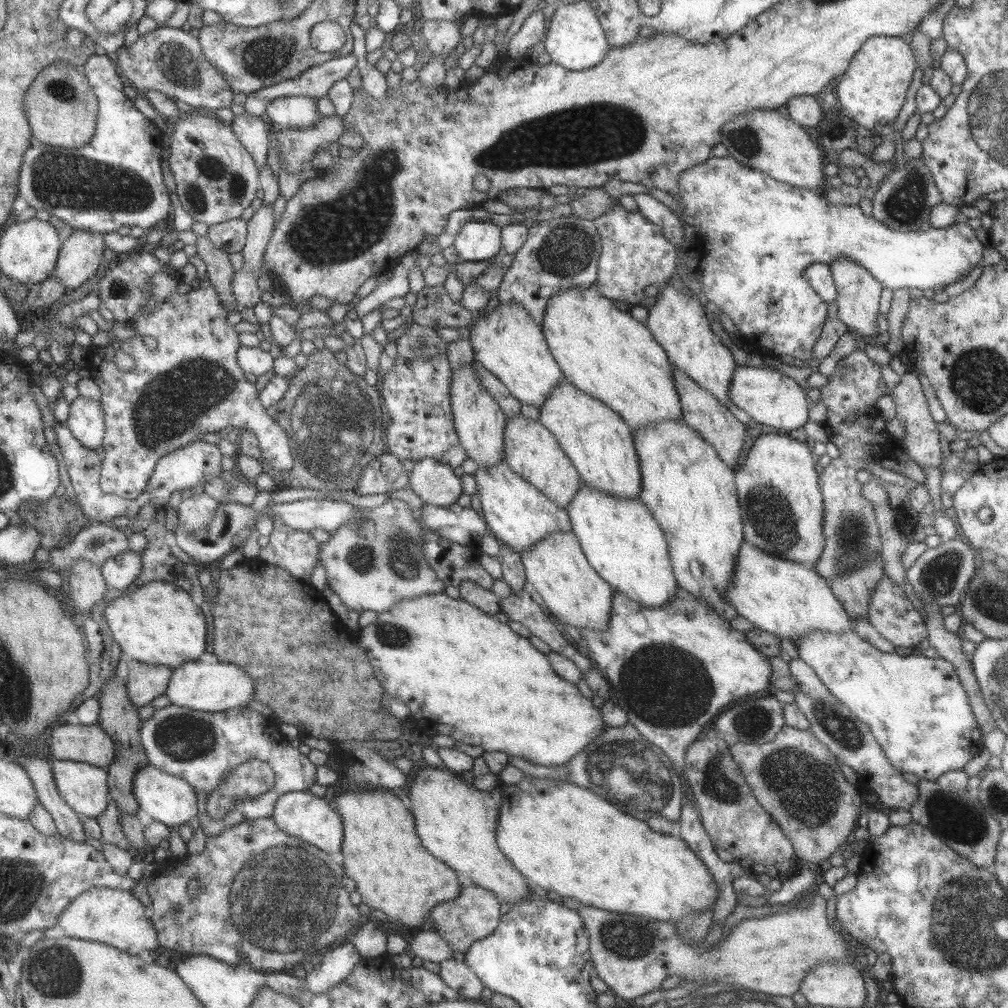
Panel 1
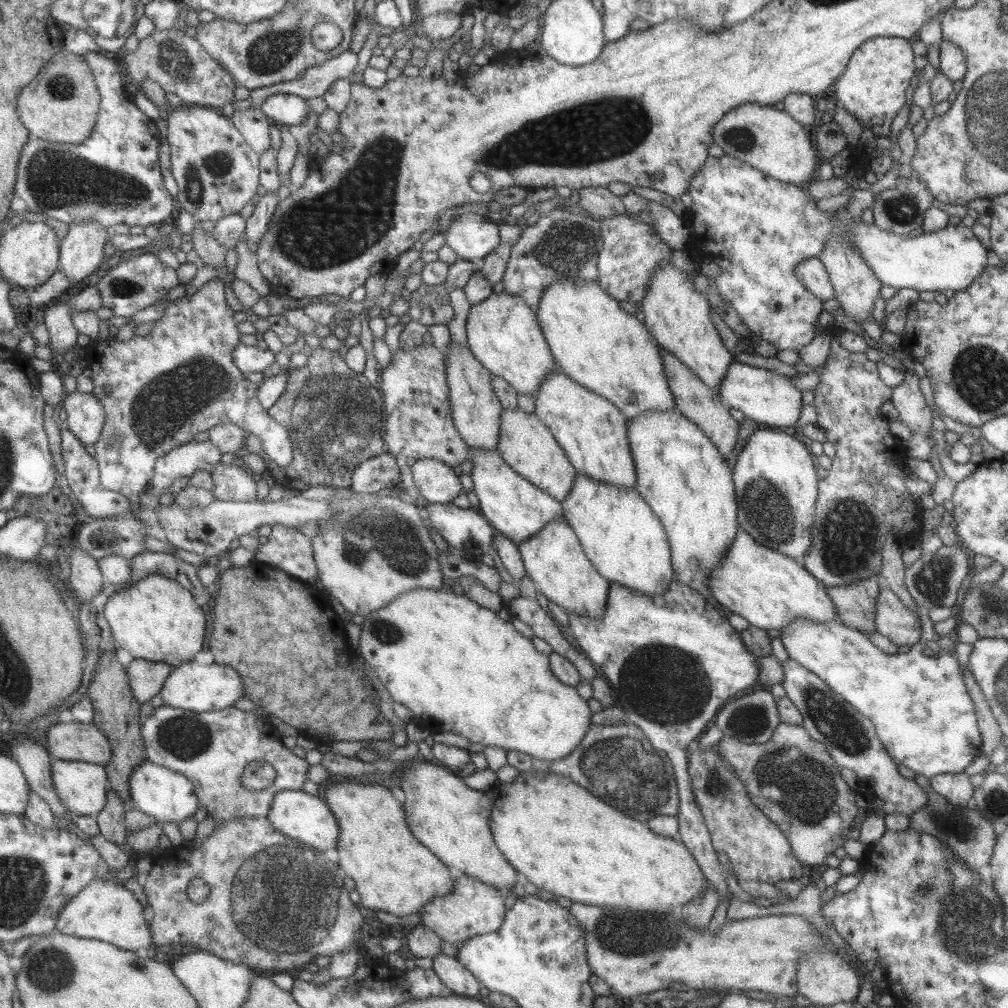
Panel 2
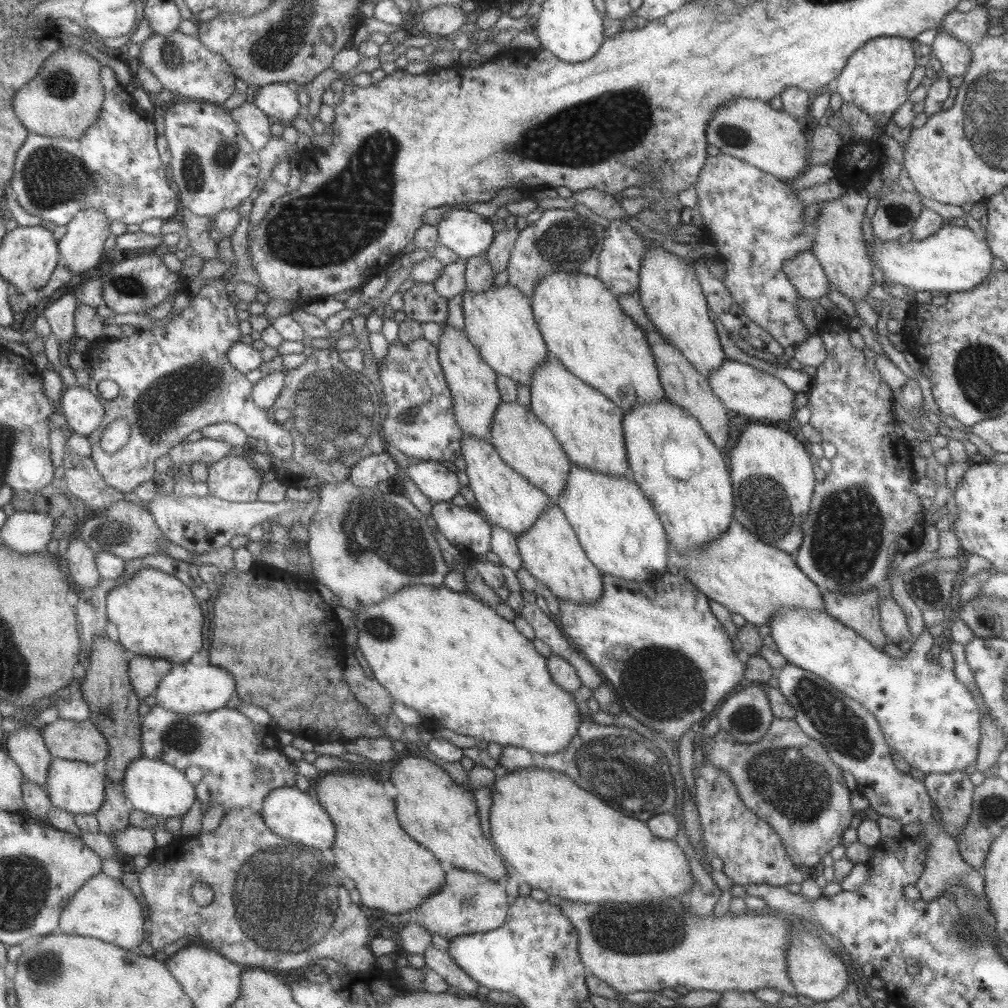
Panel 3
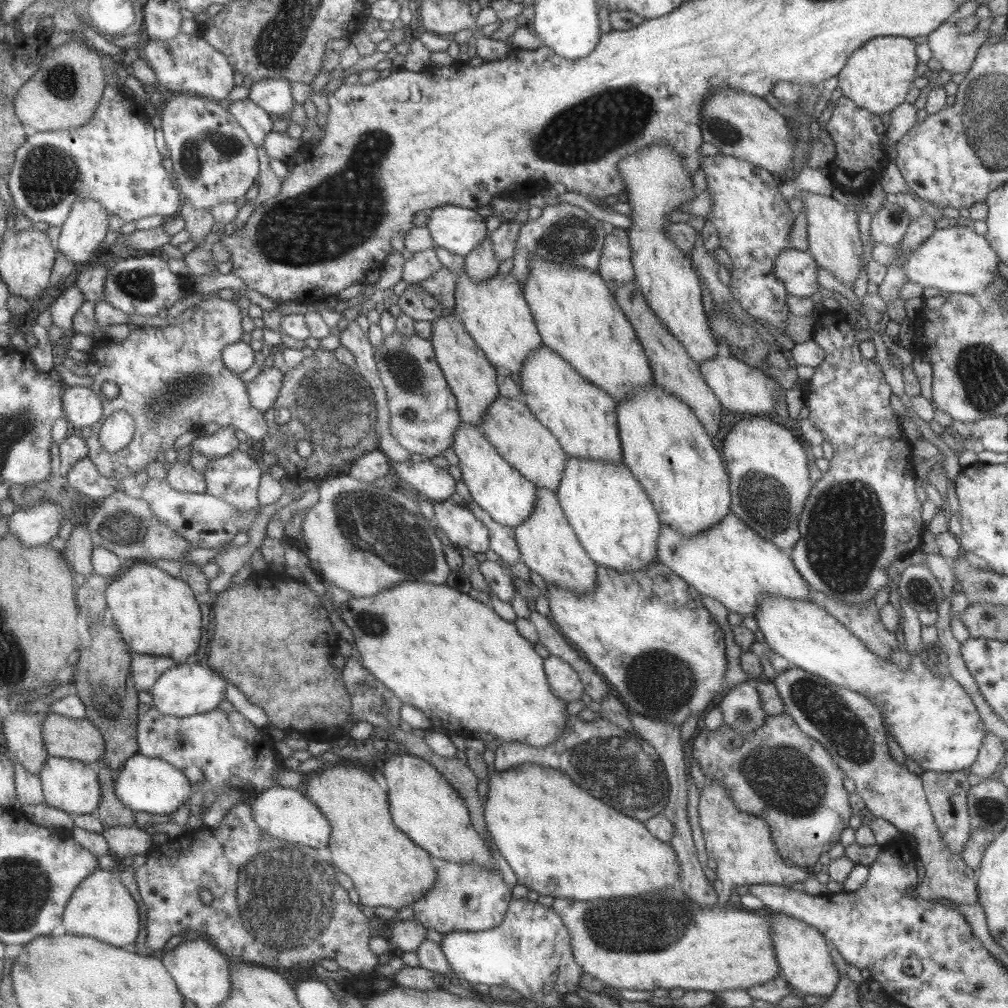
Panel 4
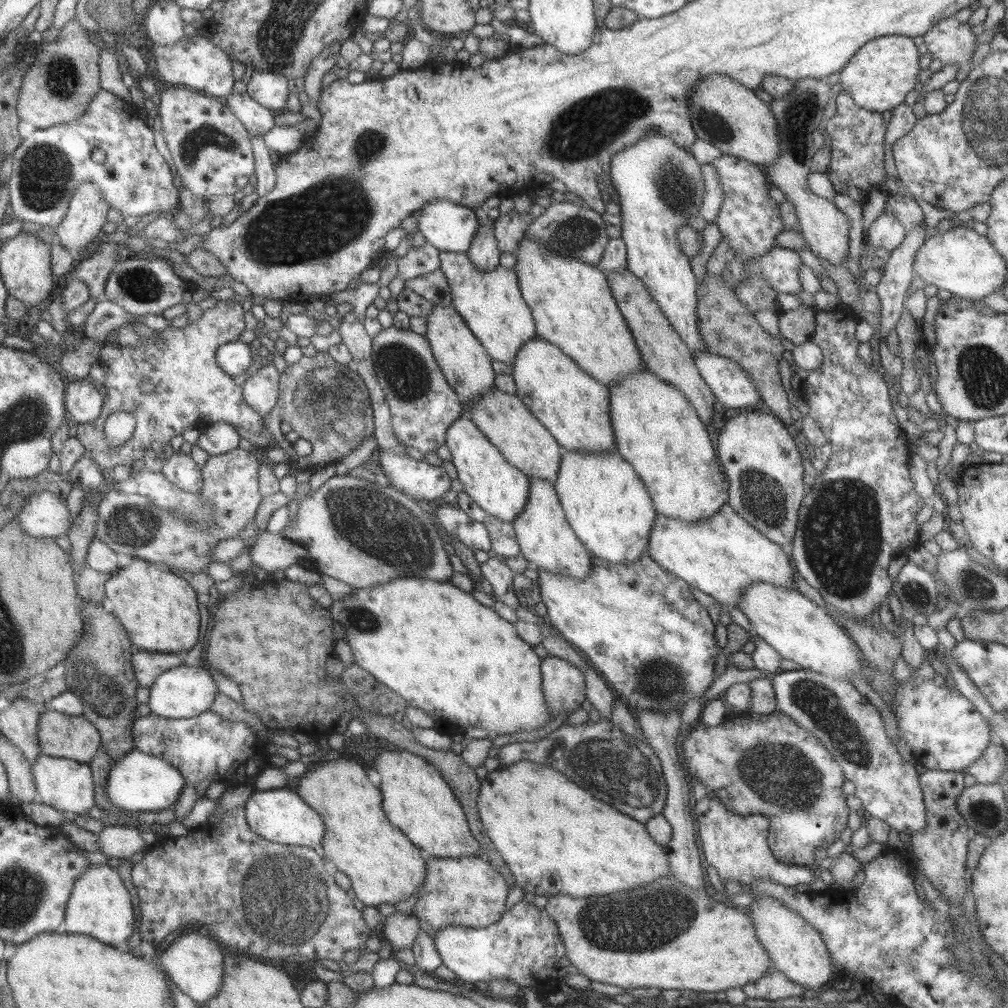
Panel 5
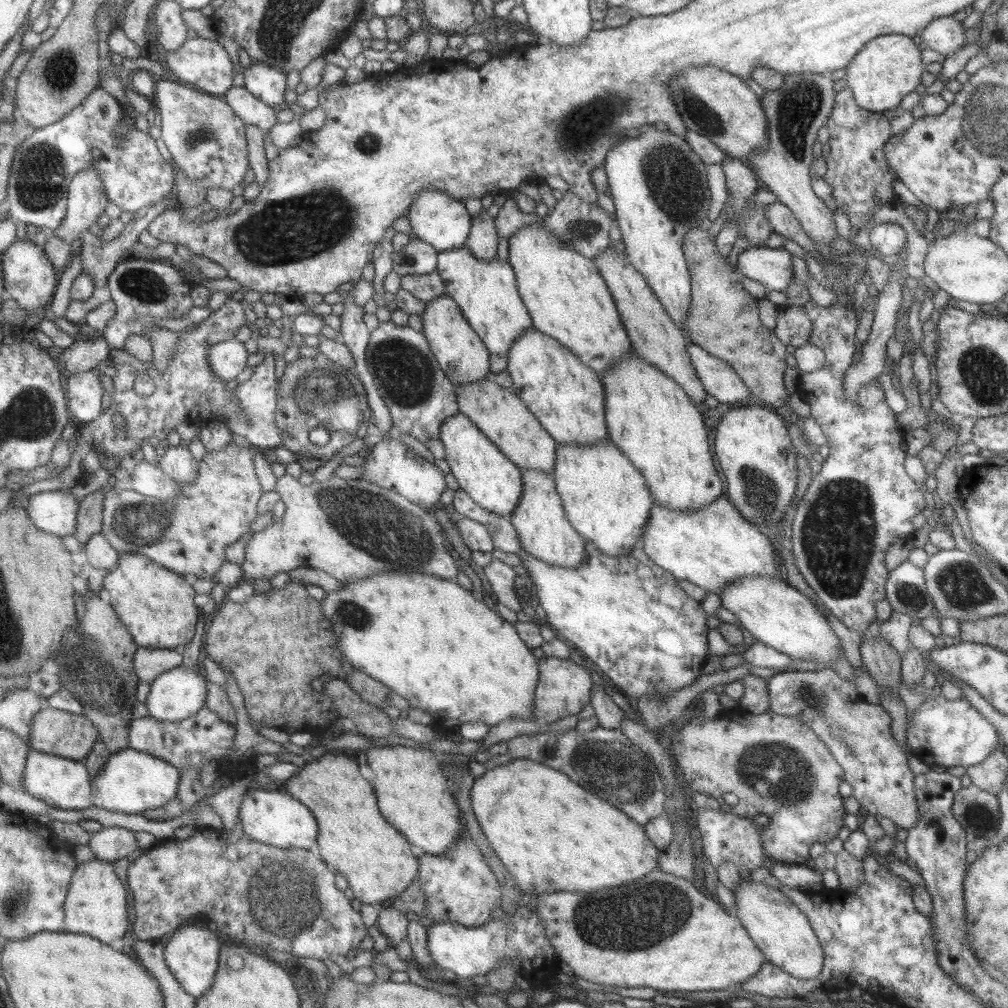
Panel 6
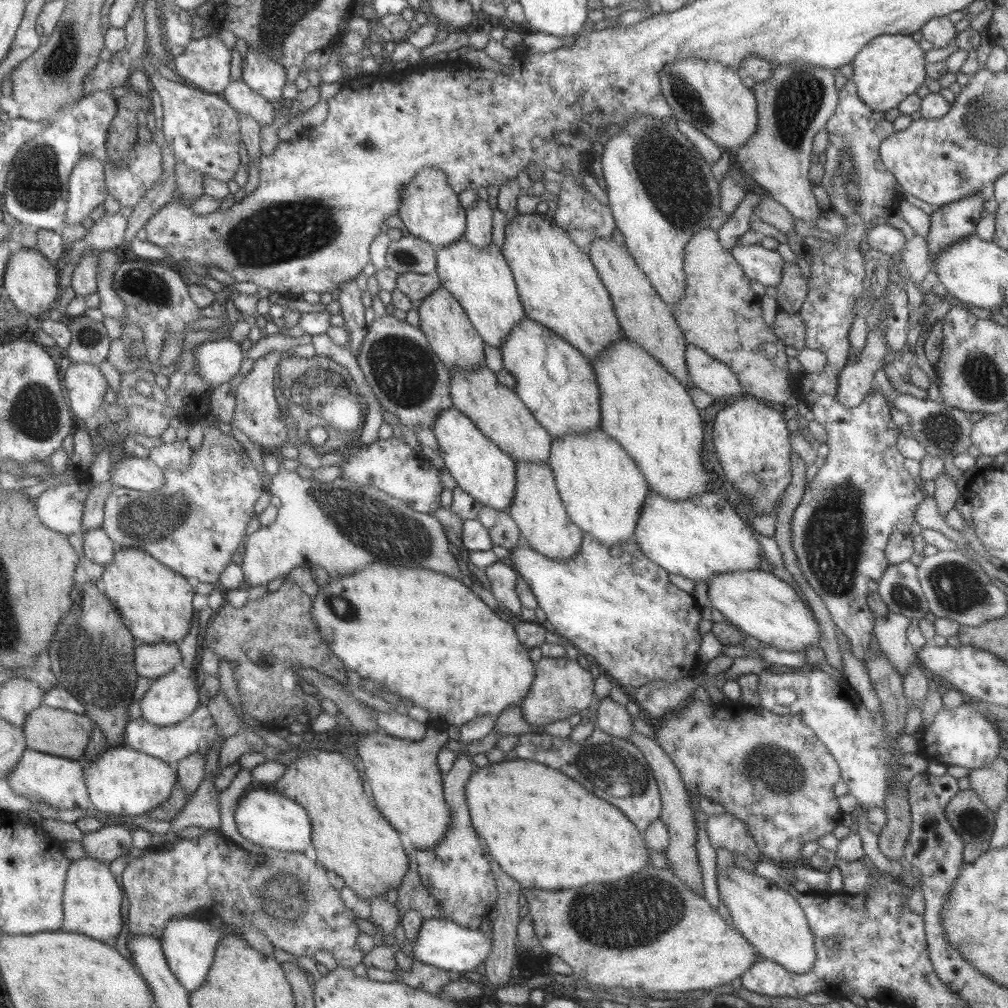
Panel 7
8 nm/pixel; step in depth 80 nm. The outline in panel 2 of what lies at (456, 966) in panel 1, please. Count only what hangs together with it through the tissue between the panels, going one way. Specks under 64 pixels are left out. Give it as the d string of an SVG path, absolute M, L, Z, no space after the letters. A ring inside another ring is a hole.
M437 953L431 957L431 967L443 985L455 995L473 997L482 987L456 957Z

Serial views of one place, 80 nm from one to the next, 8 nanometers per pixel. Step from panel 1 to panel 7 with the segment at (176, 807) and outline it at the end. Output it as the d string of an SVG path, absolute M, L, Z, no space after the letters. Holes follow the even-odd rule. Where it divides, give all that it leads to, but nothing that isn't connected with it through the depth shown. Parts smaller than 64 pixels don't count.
M127 744L110 745L103 754L99 754L98 759L90 761L90 758L85 754L79 760L85 771L91 802L103 814L108 813L118 816L146 814L145 812L161 806L167 799L170 799L175 783L179 781L178 771L173 772L173 768L169 766L167 761L129 748Z

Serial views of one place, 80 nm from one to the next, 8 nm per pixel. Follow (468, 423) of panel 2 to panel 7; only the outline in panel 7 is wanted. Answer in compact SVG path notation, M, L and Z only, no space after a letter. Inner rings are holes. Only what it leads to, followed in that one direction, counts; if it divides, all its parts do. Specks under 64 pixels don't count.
M439 285L434 291L422 298L417 307L420 322L418 327L424 332L430 350L446 366L449 374L453 374L452 370L455 367L458 369L472 369L479 365L485 365L483 340L472 327L457 299L448 290Z

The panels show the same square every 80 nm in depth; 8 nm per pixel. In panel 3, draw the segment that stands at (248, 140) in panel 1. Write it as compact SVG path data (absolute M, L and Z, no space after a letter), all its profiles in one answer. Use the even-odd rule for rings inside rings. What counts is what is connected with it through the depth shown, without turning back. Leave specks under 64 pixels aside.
M244 102L239 108L230 111L241 130L258 150L263 150L270 141L271 124L274 121L263 109L251 102Z

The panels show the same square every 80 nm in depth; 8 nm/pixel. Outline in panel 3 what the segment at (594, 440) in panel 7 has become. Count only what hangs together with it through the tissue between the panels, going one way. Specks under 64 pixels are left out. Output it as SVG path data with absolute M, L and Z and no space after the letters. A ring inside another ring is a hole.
M571 465L564 486L555 497L556 506L566 516L586 557L600 574L645 582L670 569L662 522L631 477L615 478Z

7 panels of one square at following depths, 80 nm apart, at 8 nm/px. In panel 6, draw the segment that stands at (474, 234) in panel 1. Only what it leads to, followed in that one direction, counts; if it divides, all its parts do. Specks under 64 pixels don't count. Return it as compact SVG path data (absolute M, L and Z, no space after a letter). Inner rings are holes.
M434 188L421 189L416 199L407 207L406 217L411 236L431 245L437 251L453 250L466 245L470 227L470 214L459 199Z

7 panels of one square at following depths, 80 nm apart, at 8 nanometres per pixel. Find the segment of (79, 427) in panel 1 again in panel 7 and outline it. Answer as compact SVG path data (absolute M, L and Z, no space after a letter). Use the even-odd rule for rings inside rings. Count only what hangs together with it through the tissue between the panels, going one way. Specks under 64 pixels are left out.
M69 362L63 380L69 403L79 422L89 418L103 406L109 384L98 365Z

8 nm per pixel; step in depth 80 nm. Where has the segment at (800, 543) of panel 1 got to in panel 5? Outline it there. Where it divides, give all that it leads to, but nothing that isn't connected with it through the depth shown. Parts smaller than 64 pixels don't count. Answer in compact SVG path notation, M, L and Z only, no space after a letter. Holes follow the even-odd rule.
M756 409L740 410L739 414L727 419L717 438L716 454L720 459L723 474L727 476L727 505L763 536L779 546L792 540L797 510L805 496L803 493L805 487L801 481L803 468L799 450L793 439L792 430L786 428L782 420L779 420L773 413L767 414Z

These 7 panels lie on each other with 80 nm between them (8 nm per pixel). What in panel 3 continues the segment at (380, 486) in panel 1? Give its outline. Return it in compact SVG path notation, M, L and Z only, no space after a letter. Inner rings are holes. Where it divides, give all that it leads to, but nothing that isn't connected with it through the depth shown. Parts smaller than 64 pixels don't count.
M385 453L369 454L367 458L361 458L353 464L349 474L349 480L357 485L357 488L372 489L377 482L391 482L399 472L398 465L393 458Z

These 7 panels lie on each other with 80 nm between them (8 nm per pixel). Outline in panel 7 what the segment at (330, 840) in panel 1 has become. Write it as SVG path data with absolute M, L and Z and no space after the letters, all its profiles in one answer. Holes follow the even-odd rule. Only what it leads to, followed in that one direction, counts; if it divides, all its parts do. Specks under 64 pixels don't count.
M264 789L248 791L240 800L235 811L240 833L255 846L274 848L283 852L305 852L310 841L311 823L307 811L298 801L279 792L269 792Z

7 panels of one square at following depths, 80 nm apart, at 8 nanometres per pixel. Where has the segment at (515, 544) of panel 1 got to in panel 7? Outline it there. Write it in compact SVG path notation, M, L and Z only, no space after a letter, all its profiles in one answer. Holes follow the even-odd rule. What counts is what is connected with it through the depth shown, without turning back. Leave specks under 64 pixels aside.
M453 406L443 409L433 419L431 430L437 441L437 449L443 461L443 467L455 480L456 486L487 508L507 511L511 506L513 494L515 494L514 461L505 452L499 450L499 447L491 440L488 440L471 423L467 415L459 412Z

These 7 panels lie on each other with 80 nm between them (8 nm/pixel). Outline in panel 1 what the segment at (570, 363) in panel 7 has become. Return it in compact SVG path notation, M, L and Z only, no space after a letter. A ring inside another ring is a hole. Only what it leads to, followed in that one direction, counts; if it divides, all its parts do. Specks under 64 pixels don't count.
M561 379L538 409L539 423L551 432L581 482L621 500L639 498L641 473L633 447L633 430L611 407L577 390L567 379Z

